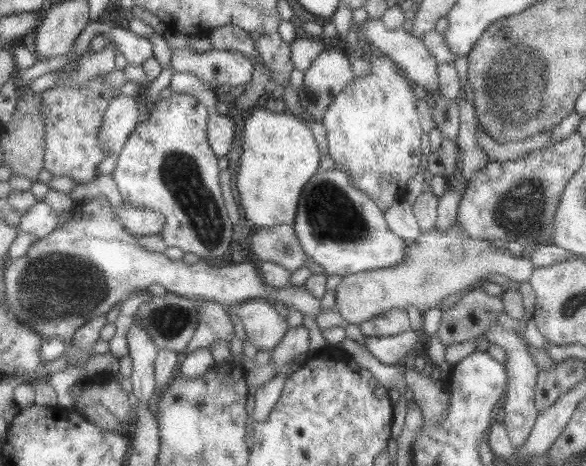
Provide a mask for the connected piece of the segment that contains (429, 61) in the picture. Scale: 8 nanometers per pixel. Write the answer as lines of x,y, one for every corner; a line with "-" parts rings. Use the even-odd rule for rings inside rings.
372,19
372,21
365,21
360,26
360,30
365,36
365,41
375,49
375,53
383,54
387,58
391,58
396,62
396,66
404,73
404,76
409,82
419,91
431,95
438,95
438,76
437,76
437,62
435,58
429,53
423,41
410,35
408,31
403,28
391,31
386,29
381,21

